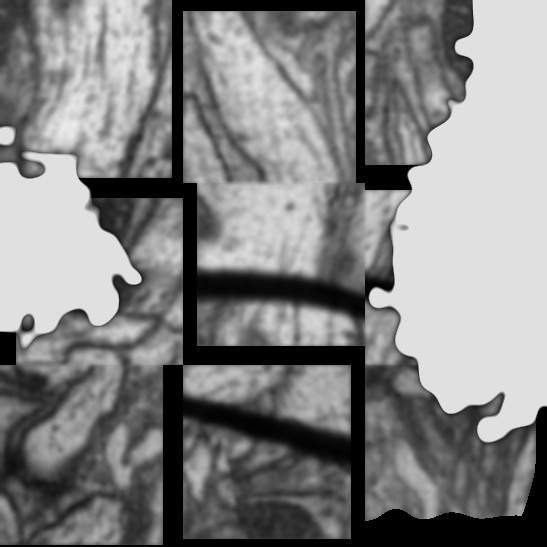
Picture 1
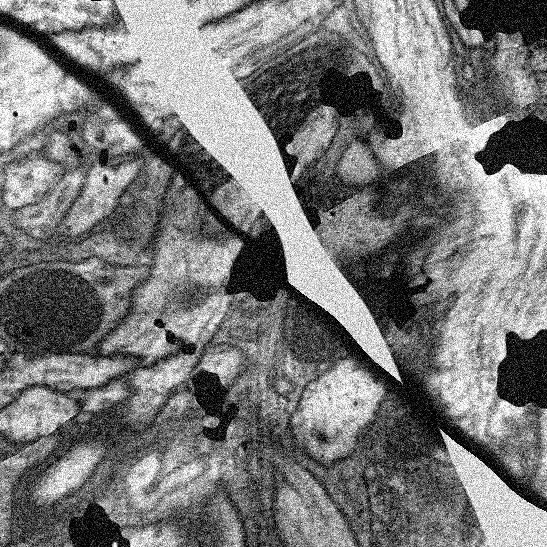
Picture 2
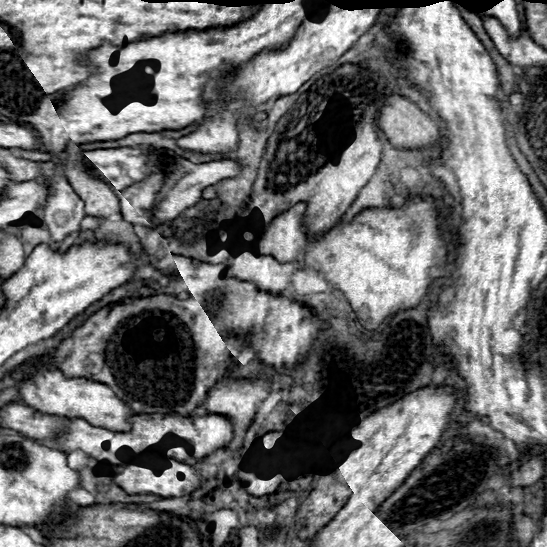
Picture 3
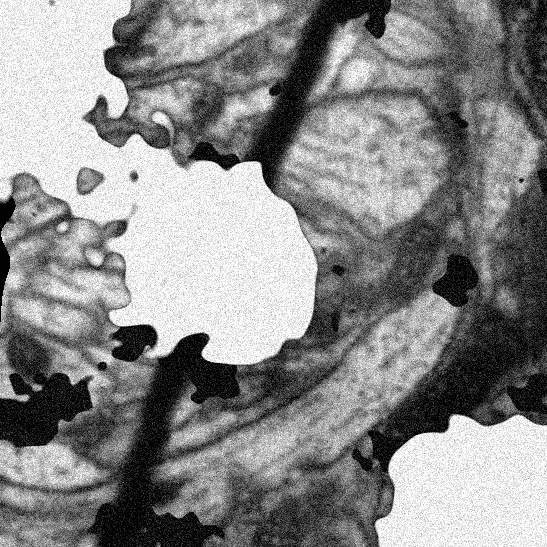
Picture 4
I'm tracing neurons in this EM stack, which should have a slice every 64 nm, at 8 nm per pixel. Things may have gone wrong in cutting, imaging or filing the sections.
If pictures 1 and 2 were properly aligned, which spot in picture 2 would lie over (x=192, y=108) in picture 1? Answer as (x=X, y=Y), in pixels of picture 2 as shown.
(x=224, y=483)

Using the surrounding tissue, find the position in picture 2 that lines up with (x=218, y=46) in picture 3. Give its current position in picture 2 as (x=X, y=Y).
(x=95, y=49)

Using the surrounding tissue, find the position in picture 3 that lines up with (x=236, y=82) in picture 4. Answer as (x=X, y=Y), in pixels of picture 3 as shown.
(x=200, y=152)

